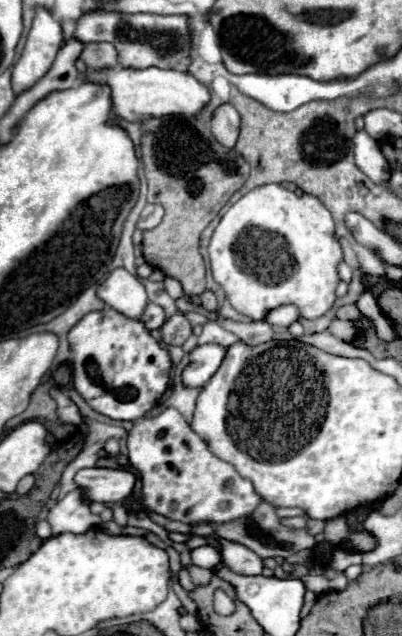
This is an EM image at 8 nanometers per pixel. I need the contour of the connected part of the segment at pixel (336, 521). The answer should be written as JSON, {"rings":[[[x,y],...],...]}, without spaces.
{"rings":[[[336,516],[332,520],[326,522],[326,528],[324,528],[324,534],[326,534],[326,540],[332,542],[332,544],[344,544],[344,532],[348,532],[348,526],[346,526],[346,520],[344,516]]]}

